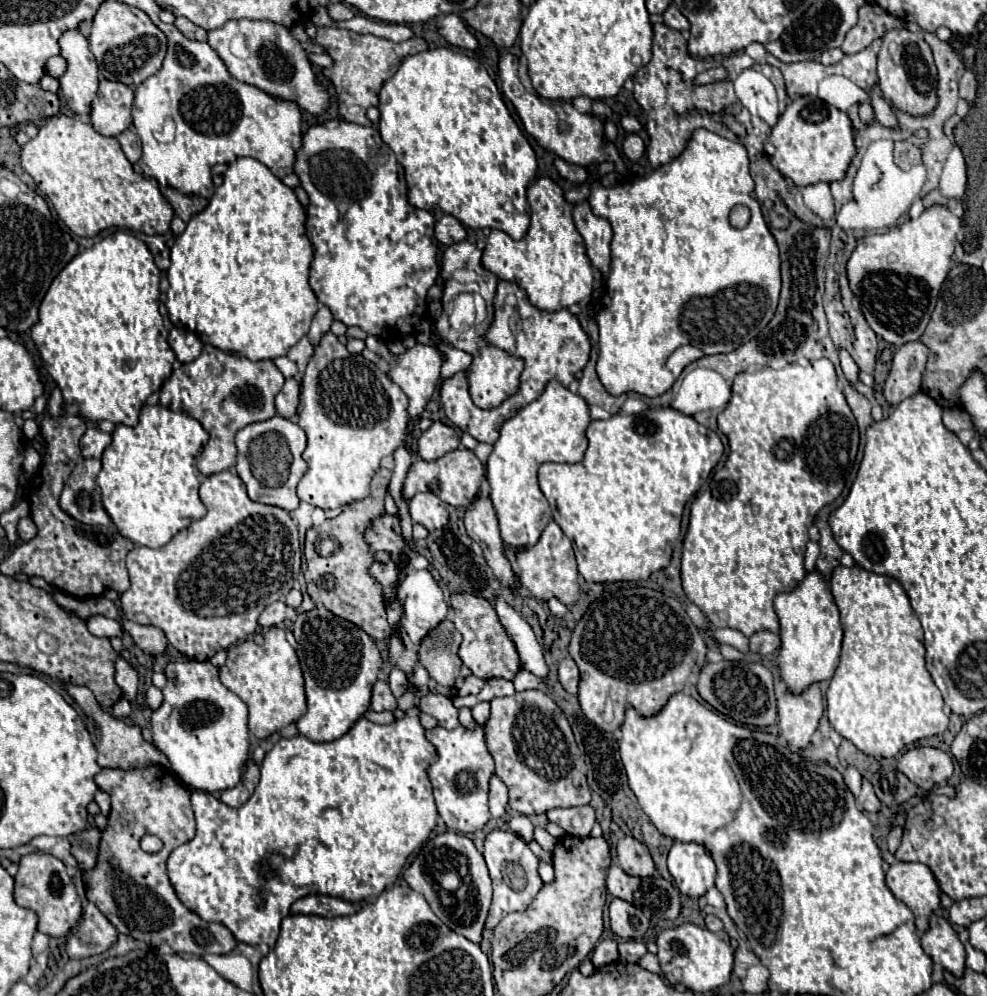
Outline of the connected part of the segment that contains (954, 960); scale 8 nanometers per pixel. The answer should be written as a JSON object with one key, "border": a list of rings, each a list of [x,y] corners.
{"border":[[[933,915],[929,931],[921,937],[921,945],[933,963],[939,963],[955,977],[963,977],[965,949],[947,919],[943,919],[941,915]]]}

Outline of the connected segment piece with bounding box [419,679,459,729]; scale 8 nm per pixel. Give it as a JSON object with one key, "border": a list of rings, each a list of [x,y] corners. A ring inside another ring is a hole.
{"border":[[[431,679],[429,683],[435,683],[430,687],[429,694],[425,697],[421,697],[421,703],[419,703],[419,711],[431,715],[437,719],[437,723],[445,729],[455,729],[459,725],[459,719],[457,719],[457,709],[453,705],[453,701],[445,695],[441,695],[437,692],[437,683]]]}

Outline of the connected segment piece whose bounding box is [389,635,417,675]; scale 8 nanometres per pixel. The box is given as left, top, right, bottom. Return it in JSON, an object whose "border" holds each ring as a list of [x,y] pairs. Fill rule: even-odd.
{"border":[[[391,635],[391,647],[389,647],[389,657],[391,657],[391,663],[399,669],[403,669],[407,675],[413,673],[413,667],[415,667],[415,651],[409,651],[403,641],[397,637],[397,635]]]}

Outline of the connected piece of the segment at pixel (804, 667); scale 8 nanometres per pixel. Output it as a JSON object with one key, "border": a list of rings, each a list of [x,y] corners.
{"border":[[[809,571],[793,591],[777,593],[775,611],[781,621],[781,649],[779,649],[779,671],[789,691],[803,691],[809,683],[829,681],[837,669],[841,653],[843,629],[839,623],[839,609],[833,601],[829,585],[819,571]]]}

